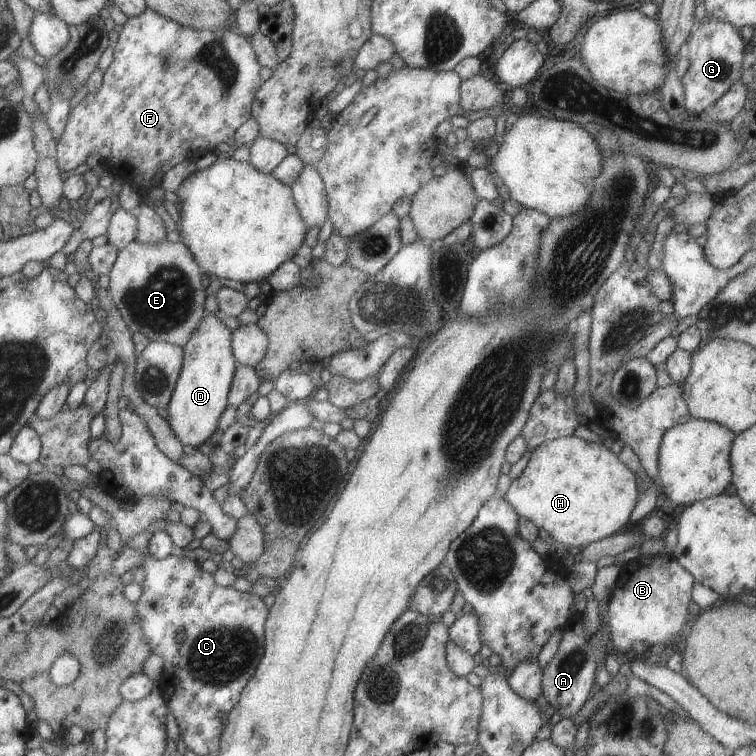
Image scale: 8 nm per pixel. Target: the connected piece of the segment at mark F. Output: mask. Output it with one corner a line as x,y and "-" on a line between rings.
146,8
138,16
127,17
127,21
123,24
123,30
119,34
115,46
113,46
113,60
107,66
107,70
103,72
103,80
95,93
87,94
81,102
69,110
67,121
61,136
56,141
56,158
57,168
59,171
72,172
85,163
88,155
91,153
101,156
101,160
105,160
109,166
119,166
119,170
123,172
133,172
133,185
135,188
152,188
159,184
162,176
172,167
188,160
195,162
207,152
214,151
220,143
231,144
235,138
235,132
250,118
251,103
254,100
255,92
261,86
261,78
259,71
262,69
257,62
253,48
249,44
248,37
239,34
234,28
221,28
217,32
211,30
193,30
193,28
185,28
173,22
153,10

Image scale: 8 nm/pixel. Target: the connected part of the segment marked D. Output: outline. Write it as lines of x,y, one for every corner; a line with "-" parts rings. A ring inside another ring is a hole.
206,313
182,347
182,371
179,372
169,404
166,422
181,445
198,448
217,428
237,366
232,356
232,331
217,314

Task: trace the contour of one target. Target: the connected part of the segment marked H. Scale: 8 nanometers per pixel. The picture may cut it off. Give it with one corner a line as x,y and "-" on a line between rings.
573,435
555,438
531,449
525,469
517,478
511,479
509,489
501,497
518,517
547,532
554,543
564,547
585,547
620,532
629,523
629,514
637,501
637,480
635,474
618,458
601,443
586,442

